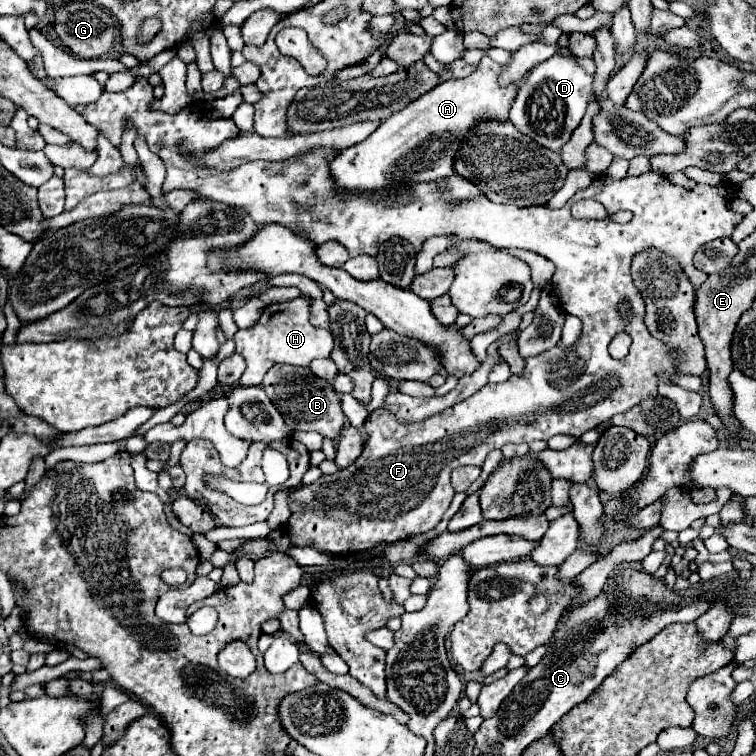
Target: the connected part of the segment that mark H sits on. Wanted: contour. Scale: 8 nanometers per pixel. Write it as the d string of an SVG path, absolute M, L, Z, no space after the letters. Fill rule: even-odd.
M301 297L285 303L269 305L263 311L263 317L249 329L239 329L235 333L237 353L245 357L247 369L239 379L239 385L261 385L265 373L275 363L291 363L291 365L309 365L317 357L329 357L333 349L333 337L327 329L313 327L309 323L309 303Z

